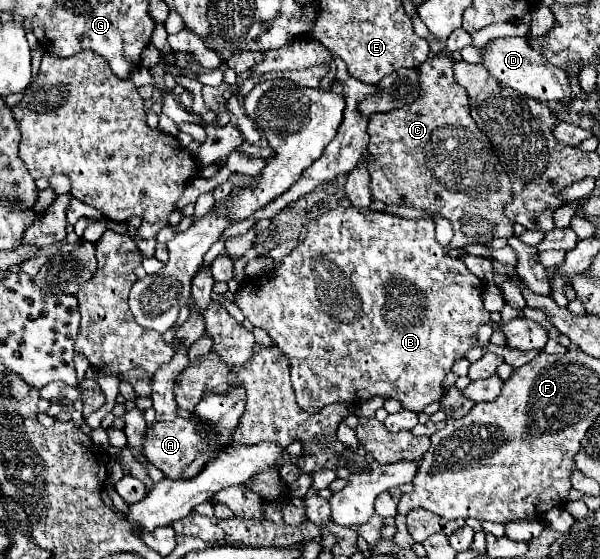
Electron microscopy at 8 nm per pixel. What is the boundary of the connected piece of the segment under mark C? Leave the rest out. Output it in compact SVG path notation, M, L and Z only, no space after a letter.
M463 28L451 32L447 50L421 66L421 98L399 110L371 114L369 120L369 152L377 158L373 170L369 170L373 200L381 200L387 206L403 204L427 214L443 214L453 226L451 248L467 244L485 246L493 238L513 236L513 220L503 212L513 200L509 176L499 164L489 138L471 118L469 98L457 86L451 72L449 54L459 62L462 56L455 50L463 50L465 46L471 46L471 36Z

